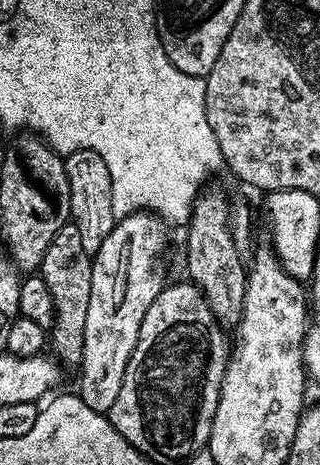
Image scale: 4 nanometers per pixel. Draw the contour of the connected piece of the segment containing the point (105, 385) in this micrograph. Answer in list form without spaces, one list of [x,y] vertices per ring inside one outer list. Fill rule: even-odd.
[[[139,212],[115,221],[112,232],[104,236],[104,244],[92,256],[92,292],[88,299],[88,317],[84,324],[84,352],[82,353],[82,390],[80,397],[88,408],[109,415],[116,396],[120,396],[120,384],[124,384],[124,372],[128,360],[136,348],[140,336],[140,324],[144,324],[144,312],[160,296],[164,285],[162,279],[162,253],[166,250],[167,223],[156,214]]]

